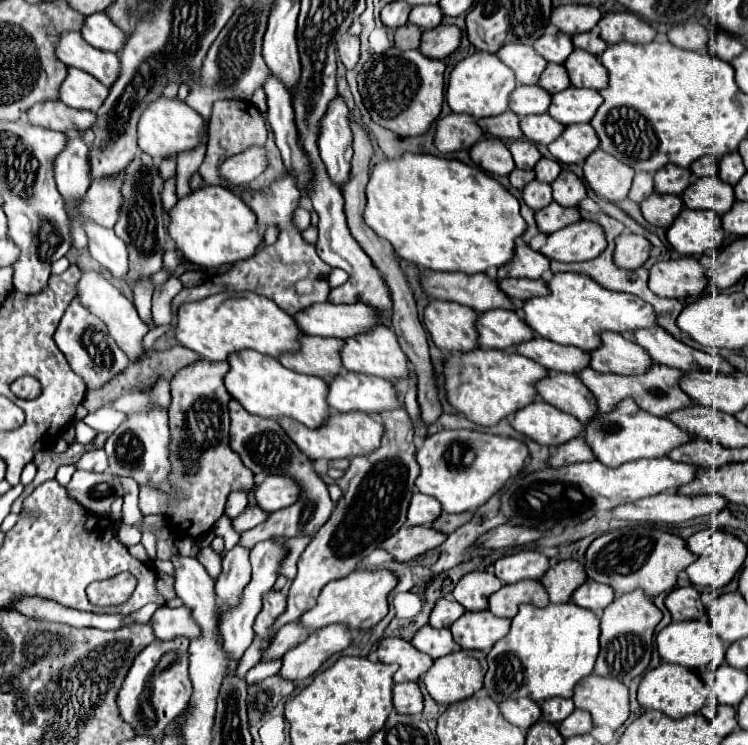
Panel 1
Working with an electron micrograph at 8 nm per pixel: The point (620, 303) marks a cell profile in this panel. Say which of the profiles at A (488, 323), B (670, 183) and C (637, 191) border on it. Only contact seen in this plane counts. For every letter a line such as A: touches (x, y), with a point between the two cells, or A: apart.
A: touches (527, 324)
B: apart
C: apart

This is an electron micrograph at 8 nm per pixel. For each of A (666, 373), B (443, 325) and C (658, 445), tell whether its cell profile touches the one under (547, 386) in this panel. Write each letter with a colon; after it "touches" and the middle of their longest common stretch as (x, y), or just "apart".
A: touches (589, 391)
B: apart
C: touches (592, 418)

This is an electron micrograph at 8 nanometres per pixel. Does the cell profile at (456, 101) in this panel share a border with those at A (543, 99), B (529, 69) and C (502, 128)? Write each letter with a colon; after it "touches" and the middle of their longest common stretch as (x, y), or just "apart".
A: touches (509, 97)
B: touches (508, 66)
C: touches (493, 115)

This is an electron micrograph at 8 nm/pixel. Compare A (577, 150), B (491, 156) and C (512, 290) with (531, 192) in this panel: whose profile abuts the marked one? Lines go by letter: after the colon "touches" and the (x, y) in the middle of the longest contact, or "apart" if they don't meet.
A: apart
B: apart
C: apart

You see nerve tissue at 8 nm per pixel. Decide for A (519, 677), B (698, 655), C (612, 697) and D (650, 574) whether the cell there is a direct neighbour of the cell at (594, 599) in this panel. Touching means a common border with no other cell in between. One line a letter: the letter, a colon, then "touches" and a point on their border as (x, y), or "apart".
A: touches (585, 608)
B: apart
C: apart
D: touches (603, 583)

